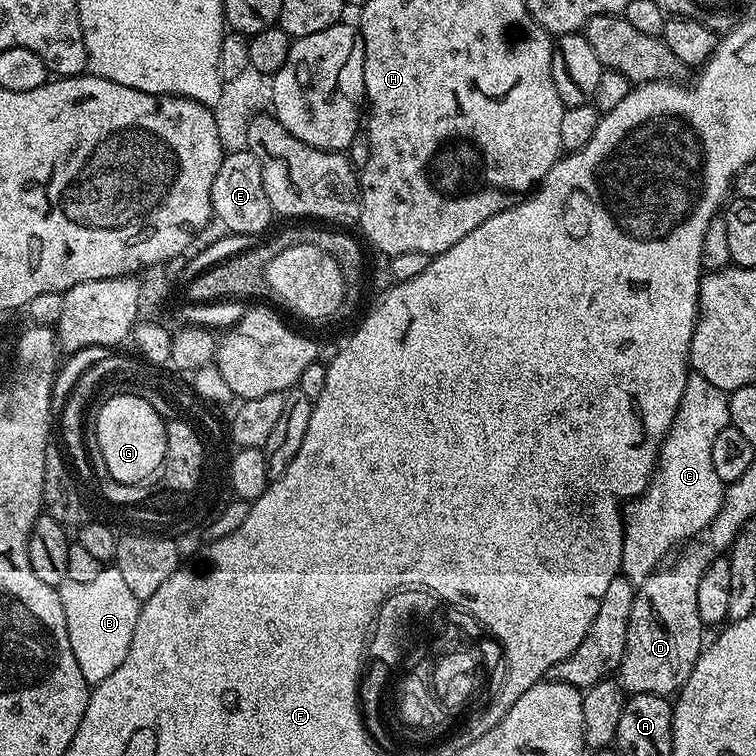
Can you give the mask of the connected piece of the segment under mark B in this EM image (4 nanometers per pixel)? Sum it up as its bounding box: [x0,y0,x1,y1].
[58,566,142,686]

